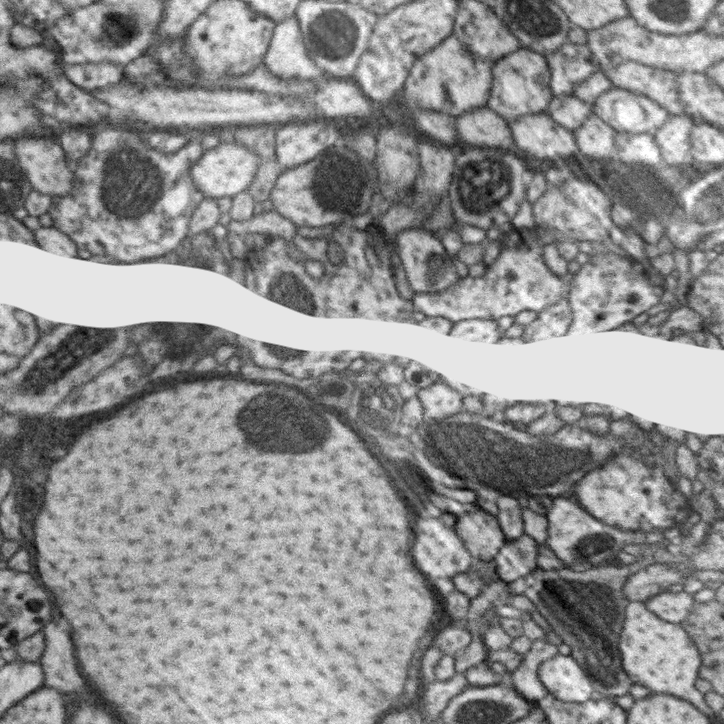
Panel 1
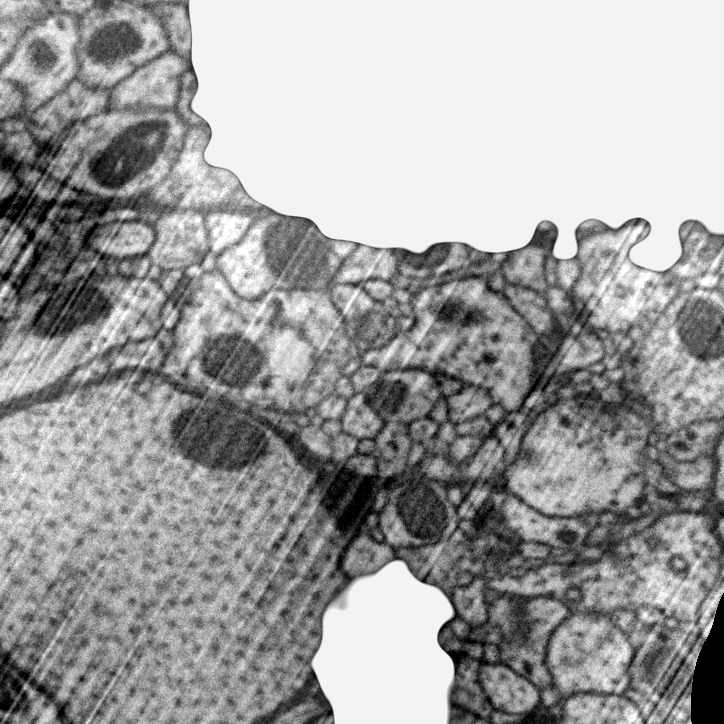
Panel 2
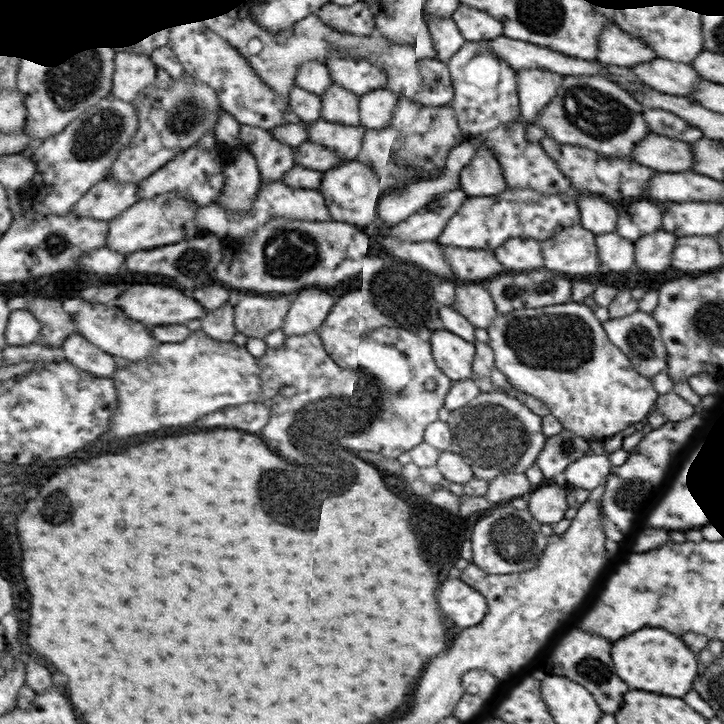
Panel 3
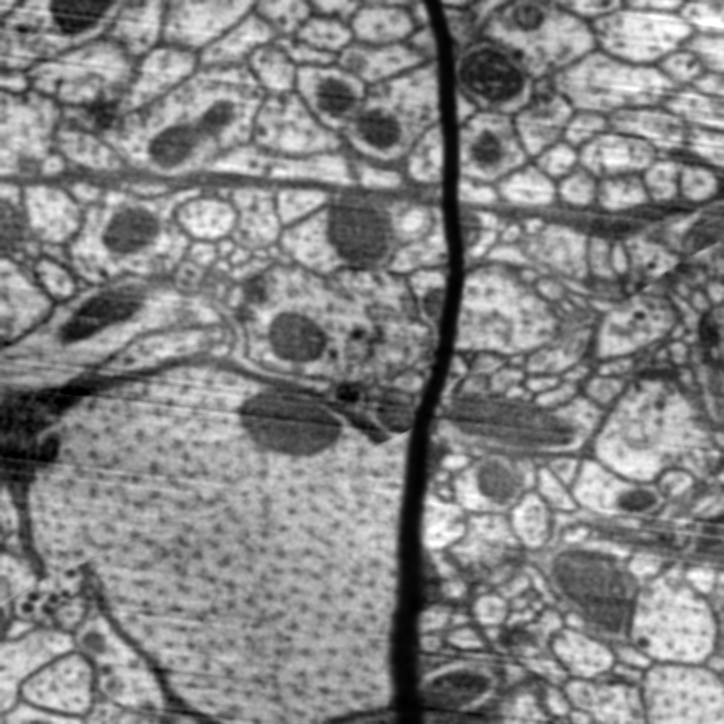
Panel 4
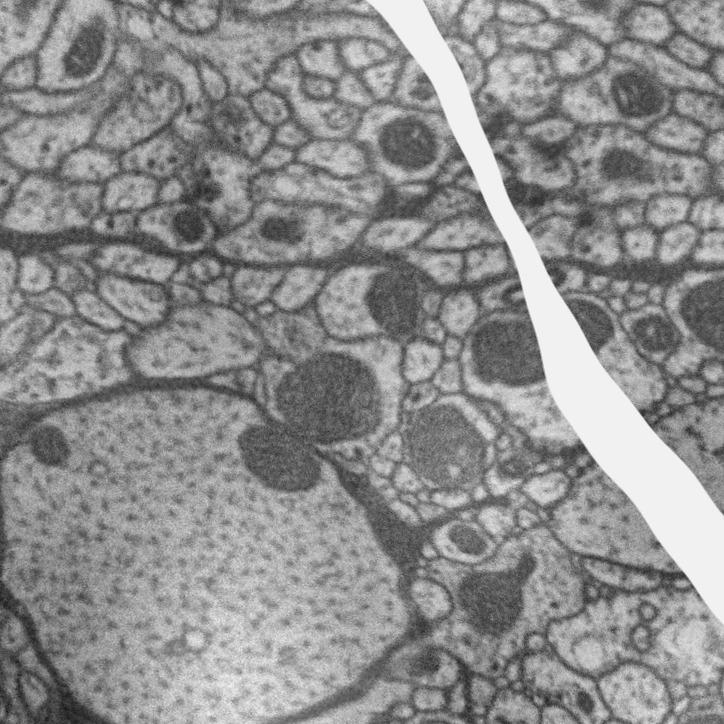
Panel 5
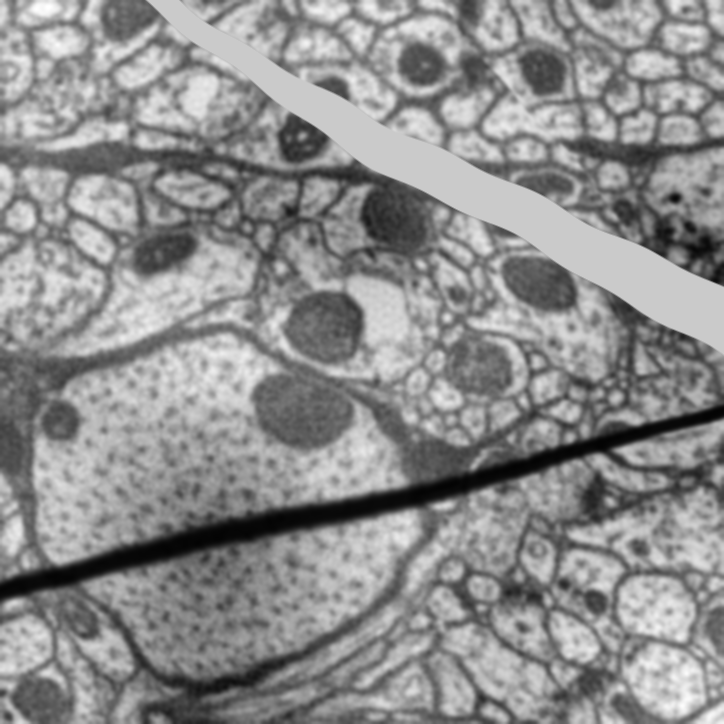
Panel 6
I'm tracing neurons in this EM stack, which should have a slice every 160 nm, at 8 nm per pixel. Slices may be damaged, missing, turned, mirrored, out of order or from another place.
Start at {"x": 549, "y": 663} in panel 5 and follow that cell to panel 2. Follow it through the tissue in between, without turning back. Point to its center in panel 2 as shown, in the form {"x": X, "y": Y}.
{"x": 525, "y": 655}

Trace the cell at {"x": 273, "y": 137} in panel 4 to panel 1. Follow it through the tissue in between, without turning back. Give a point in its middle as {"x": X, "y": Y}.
{"x": 287, "y": 56}

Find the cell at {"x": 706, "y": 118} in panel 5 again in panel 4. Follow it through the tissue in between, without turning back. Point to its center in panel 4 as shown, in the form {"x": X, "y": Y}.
{"x": 682, "y": 67}

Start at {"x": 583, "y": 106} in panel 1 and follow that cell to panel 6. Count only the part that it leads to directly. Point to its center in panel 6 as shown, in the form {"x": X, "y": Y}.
{"x": 624, "y": 95}

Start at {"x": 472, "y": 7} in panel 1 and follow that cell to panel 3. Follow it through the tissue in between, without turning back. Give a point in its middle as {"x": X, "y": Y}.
{"x": 484, "y": 178}

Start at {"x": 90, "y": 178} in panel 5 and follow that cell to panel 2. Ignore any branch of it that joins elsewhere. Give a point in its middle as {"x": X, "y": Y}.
{"x": 77, "y": 103}

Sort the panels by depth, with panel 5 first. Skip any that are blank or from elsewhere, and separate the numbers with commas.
5, 3, 6, 2, 4, 1

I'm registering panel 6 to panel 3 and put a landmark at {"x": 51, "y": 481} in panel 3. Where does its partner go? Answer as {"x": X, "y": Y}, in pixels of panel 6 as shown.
{"x": 58, "y": 384}

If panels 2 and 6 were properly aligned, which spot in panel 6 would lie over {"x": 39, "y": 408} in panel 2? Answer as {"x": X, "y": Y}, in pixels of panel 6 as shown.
{"x": 117, "y": 370}

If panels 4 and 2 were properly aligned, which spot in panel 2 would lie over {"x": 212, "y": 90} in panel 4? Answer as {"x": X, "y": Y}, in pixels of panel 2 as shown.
{"x": 143, "y": 106}

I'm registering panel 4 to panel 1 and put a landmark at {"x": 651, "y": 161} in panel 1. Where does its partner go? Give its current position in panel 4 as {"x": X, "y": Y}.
{"x": 626, "y": 197}

